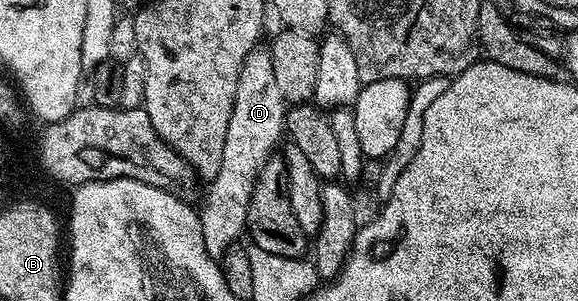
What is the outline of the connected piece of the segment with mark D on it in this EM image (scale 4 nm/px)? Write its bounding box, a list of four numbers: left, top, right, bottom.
[198,49,288,260]

